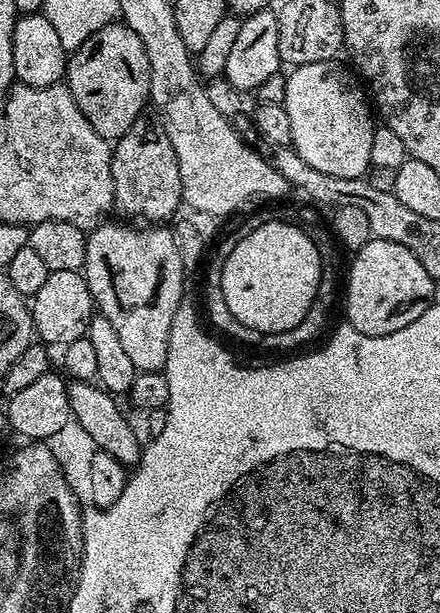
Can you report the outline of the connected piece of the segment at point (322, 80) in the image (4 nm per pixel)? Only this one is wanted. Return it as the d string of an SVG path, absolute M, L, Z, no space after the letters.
M320 61L319 63L307 63L306 65L298 65L292 70L293 74L288 74L285 77L285 110L291 119L291 135L293 136L292 147L297 150L297 153L317 171L326 173L327 175L339 176L345 180L353 178L364 178L368 174L371 166L369 160L371 159L371 135L375 128L375 121L369 118L369 109L371 113L371 105L367 100L367 93L360 84L356 85L355 82L349 81L349 77L341 69L336 69L336 64Z

